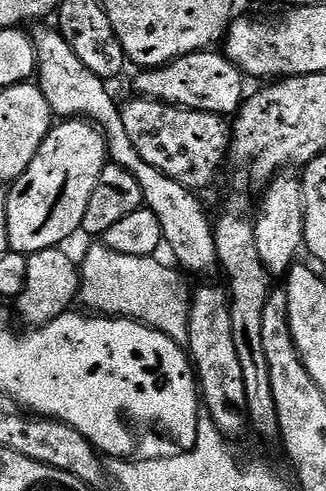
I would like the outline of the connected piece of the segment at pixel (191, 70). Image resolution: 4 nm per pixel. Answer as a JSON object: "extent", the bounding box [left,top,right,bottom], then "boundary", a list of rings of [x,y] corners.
{"extent":[136,49,246,117],"boundary":[[[216,49],[191,51],[188,55],[170,61],[164,67],[150,67],[141,70],[139,74],[136,79],[137,96],[145,99],[159,99],[160,102],[169,103],[175,107],[232,117],[240,110],[240,105],[246,98],[244,72],[239,71],[227,55]]]}

